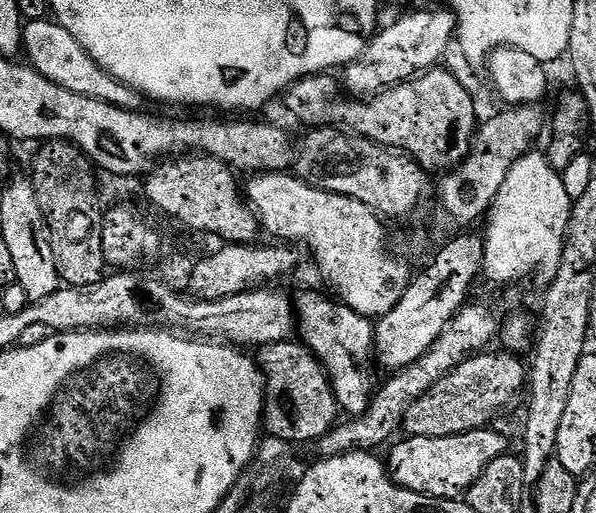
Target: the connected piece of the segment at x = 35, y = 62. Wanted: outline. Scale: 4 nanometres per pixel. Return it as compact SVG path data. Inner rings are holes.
M47 19L25 22L22 43L25 60L40 75L44 75L44 79L48 79L68 91L76 91L76 95L88 95L88 99L100 99L104 103L112 103L124 111L143 112L142 94L137 93L132 87L120 83L112 75L108 75L108 71L104 71L104 67L100 67L100 63L96 63L96 59L92 59L92 55L88 55L88 51L84 51L84 47L80 47L80 43L76 43L74 36L57 21Z

